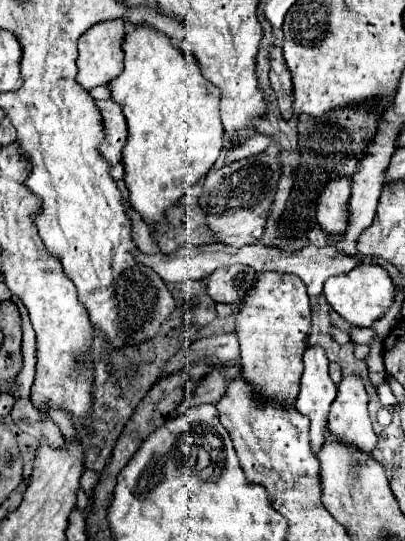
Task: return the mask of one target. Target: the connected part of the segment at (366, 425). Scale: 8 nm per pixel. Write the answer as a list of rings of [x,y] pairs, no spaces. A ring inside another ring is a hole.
[[[346,375],[342,377],[342,381],[338,383],[338,395],[330,407],[330,415],[328,415],[328,433],[334,435],[336,439],[356,445],[358,449],[362,449],[364,453],[372,453],[378,437],[372,431],[372,423],[368,417],[368,395],[366,395],[366,387],[362,383],[362,379],[358,375]]]

